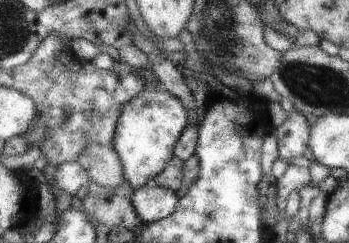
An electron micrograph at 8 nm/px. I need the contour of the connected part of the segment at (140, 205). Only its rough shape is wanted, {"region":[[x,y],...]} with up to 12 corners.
{"region":[[146,182],[132,194],[144,223],[168,217],[178,200],[171,189]]}

